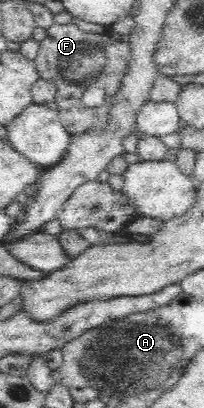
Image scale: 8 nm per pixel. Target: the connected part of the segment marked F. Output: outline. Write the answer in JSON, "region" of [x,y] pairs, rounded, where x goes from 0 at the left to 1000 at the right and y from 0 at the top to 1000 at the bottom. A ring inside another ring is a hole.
{"region":[[[265,56],[225,71],[225,91],[191,103],[181,137],[162,145],[191,191],[255,199],[275,208],[270,250],[284,294],[348,331],[510,309],[520,275],[539,265],[539,240],[588,211],[588,191],[637,142],[637,110],[574,86],[456,83],[397,74],[363,56]],[[471,225],[480,250],[451,260],[422,250],[422,230]]]}

